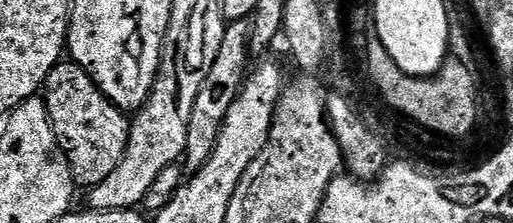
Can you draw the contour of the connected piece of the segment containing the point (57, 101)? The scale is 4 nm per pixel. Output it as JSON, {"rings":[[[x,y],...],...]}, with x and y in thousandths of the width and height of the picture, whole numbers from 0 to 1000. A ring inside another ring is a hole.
{"rings":[[[121,269],[99,305],[84,390],[84,435],[96,552],[135,726],[144,821],[152,839],[177,843],[209,807],[248,682],[255,547],[246,498],[226,475],[183,377],[173,327],[140,269]]]}

